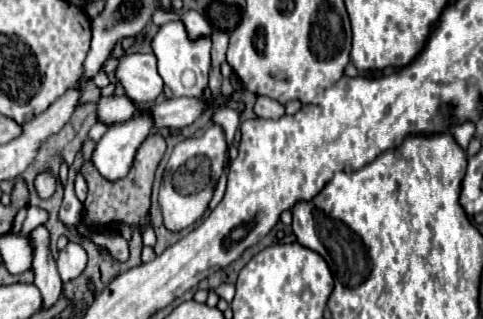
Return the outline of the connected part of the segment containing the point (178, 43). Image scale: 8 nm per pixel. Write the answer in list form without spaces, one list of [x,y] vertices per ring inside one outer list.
[[[181,20],[167,22],[159,28],[157,36],[153,38],[153,52],[157,56],[159,74],[167,88],[171,88],[173,96],[189,96],[189,98],[203,98],[203,92],[209,82],[211,72],[211,36],[201,36],[191,40],[185,24]]]

